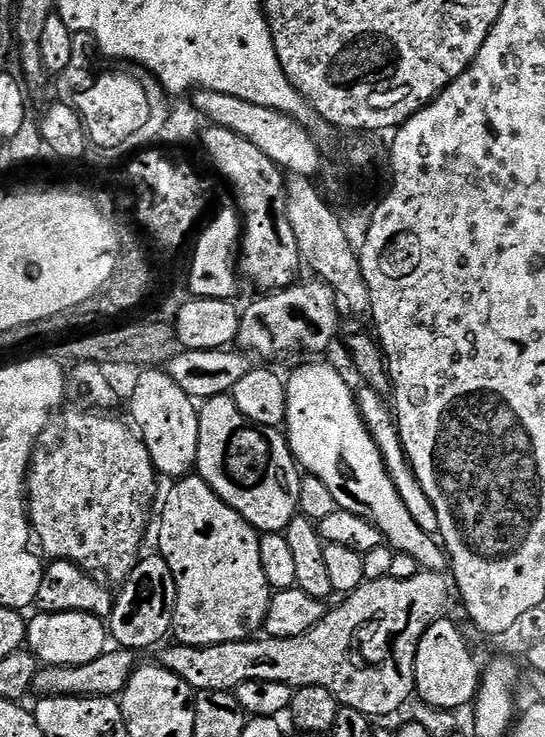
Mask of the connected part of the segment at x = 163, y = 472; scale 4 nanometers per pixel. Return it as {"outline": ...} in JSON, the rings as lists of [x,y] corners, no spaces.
{"outline":[[[152,366],[147,370],[141,371],[140,376],[136,380],[136,385],[132,388],[132,416],[131,419],[134,421],[135,427],[138,429],[141,436],[144,437],[144,445],[146,450],[150,450],[150,458],[154,462],[157,473],[161,477],[172,476],[171,478],[183,478],[193,471],[196,467],[196,455],[198,454],[198,422],[200,421],[200,414],[198,411],[198,404],[193,397],[186,394],[186,390],[182,390],[182,386],[178,386],[178,382],[174,382],[174,378],[167,370],[161,370],[159,367]]]}

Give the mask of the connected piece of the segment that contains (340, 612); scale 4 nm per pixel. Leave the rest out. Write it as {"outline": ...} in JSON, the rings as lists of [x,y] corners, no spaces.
{"outline":[[[427,570],[414,574],[414,578],[394,578],[388,575],[378,581],[365,580],[353,592],[347,593],[337,608],[329,607],[318,626],[306,630],[306,634],[298,634],[298,638],[268,636],[264,640],[249,638],[201,648],[190,648],[187,644],[177,643],[176,648],[163,649],[162,663],[196,692],[222,690],[235,693],[242,682],[282,682],[290,685],[293,690],[322,687],[330,690],[340,706],[358,710],[369,718],[382,718],[386,714],[394,714],[394,710],[405,707],[413,699],[418,642],[428,627],[445,615],[448,588],[450,592],[447,575]]]}

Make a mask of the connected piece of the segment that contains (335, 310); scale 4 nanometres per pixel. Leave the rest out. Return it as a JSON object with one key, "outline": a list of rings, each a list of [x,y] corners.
{"outline":[[[309,279],[261,295],[261,300],[241,311],[240,329],[236,335],[239,351],[253,357],[280,356],[291,348],[296,352],[324,352],[331,346],[332,339],[340,332],[342,308],[337,292],[325,280]]]}

